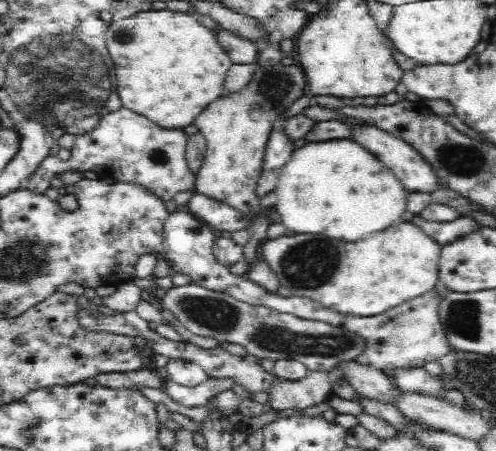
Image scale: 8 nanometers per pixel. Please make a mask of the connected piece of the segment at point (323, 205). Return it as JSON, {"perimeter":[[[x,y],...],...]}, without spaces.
{"perimeter":[[[350,139],[307,142],[301,149],[293,150],[293,155],[280,171],[275,192],[278,193],[278,199],[273,209],[290,231],[297,234],[326,231],[326,235],[340,235],[344,241],[358,241],[392,225],[407,210],[409,195],[390,168],[386,168],[372,153]]]}

